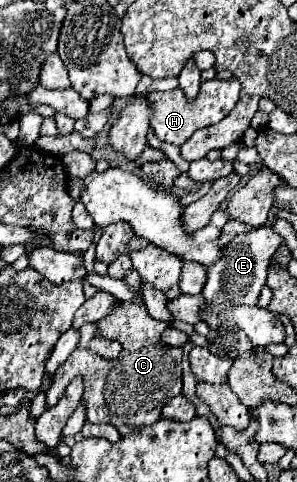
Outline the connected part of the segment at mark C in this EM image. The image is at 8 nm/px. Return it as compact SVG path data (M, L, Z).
M134 268L128 270L122 280L130 286L136 300L116 300L112 312L96 322L100 336L118 340L122 344L118 360L110 362L89 350L77 348L54 374L53 384L46 393L46 404L56 404L56 400L64 395L69 382L80 375L84 382L86 420L108 422L116 426L124 436L134 428L148 426L160 420L164 402L168 402L168 394L176 396L182 392L182 370L172 370L172 386L168 386L168 346L160 344L160 336L168 328L168 324L156 322L148 314L142 298L142 278Z

